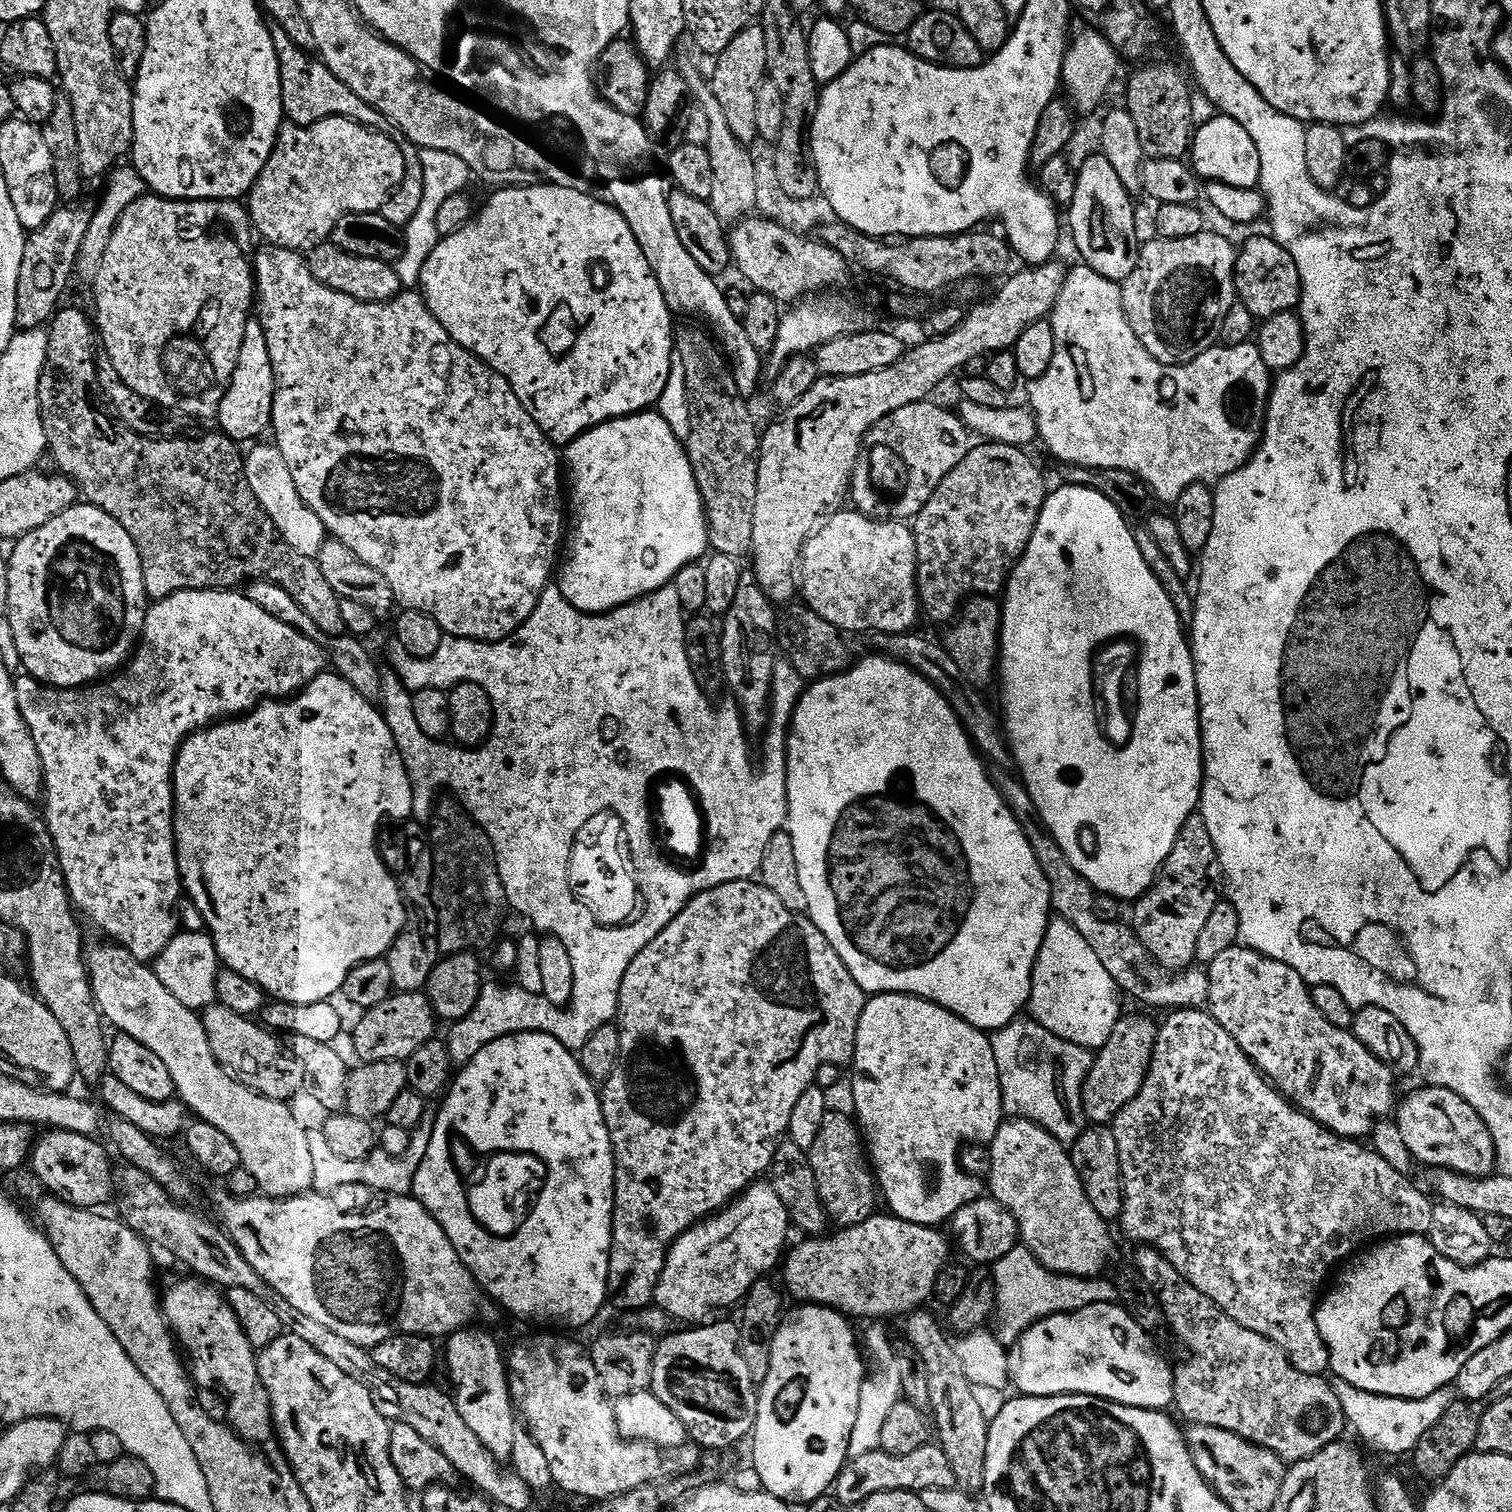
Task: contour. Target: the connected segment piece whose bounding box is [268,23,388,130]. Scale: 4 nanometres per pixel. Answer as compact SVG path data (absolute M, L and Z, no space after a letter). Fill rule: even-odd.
M268 24L268 29L274 42L274 50L278 54L280 81L282 82L282 98L284 99L284 115L293 125L303 126L324 120L327 116L341 116L347 120L358 121L376 130L387 127L387 120L376 110L358 98L350 86L342 83L337 76L319 59L311 60L309 53L299 48L282 30L282 26Z

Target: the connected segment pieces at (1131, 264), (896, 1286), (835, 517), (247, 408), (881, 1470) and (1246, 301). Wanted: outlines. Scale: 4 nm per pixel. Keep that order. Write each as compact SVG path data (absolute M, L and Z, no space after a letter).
M1095 154L1076 174L1074 198L1066 212L1066 220L1072 223L1072 236L1085 265L1098 274L1117 282L1123 282L1136 269L1138 243L1136 244L1136 208L1132 205L1133 193L1122 186L1114 166L1103 154Z
M877 1214L858 1226L840 1230L837 1236L828 1234L823 1238L805 1239L805 1244L798 1245L792 1253L789 1251L788 1261L787 1256L783 1261L783 1287L786 1292L788 1287L787 1295L792 1295L796 1302L821 1304L823 1308L833 1308L849 1318L861 1316L864 1320L880 1320L883 1316L907 1317L927 1305L924 1303L928 1299L933 1299L940 1273L949 1263L949 1237L944 1237L940 1231L936 1226L906 1222L891 1214Z
M841 510L825 519L820 527L812 534L811 540L804 543L804 554L800 558L798 569L798 588L802 593L803 603L812 609L814 614L826 618L835 628L839 628L841 633L865 632L906 632L915 629L916 619L921 619L922 609L920 607L920 593L916 590L916 533L907 523L895 520L874 520L870 516L863 516L861 512L855 510Z
M252 318L249 319L246 334L242 338L242 354L238 354L234 378L226 390L226 398L222 398L222 406L218 413L219 431L237 442L259 441L263 437L260 435L271 429L275 397L276 375L270 362L270 346L266 346L266 334L259 319Z
M930 1442L922 1450L913 1450L905 1456L886 1454L879 1450L861 1456L852 1456L838 1474L834 1485L836 1501L841 1506L851 1506L866 1502L874 1494L883 1492L915 1492L917 1494L931 1488L956 1488L954 1471L939 1443Z
M1271 235L1252 236L1238 248L1236 258L1236 295L1239 303L1250 310L1250 314L1257 318L1267 318L1277 316L1283 312L1291 312L1299 309L1300 306L1300 275L1298 266L1294 266L1294 258L1282 245L1273 240Z

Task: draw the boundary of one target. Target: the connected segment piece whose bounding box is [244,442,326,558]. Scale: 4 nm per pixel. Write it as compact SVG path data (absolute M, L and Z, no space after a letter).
M260 442L251 453L247 453L244 461L244 477L248 479L254 498L266 510L266 514L274 522L280 537L298 554L319 557L326 539L326 531L319 511L315 507L302 502L302 494L298 494L298 486L294 486L294 478L290 474L290 466L286 466L286 458L282 458L282 450L275 443Z

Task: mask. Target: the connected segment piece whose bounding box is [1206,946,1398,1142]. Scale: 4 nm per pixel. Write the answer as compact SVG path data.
M1235 946L1210 961L1206 971L1210 982L1207 1007L1218 1026L1222 1026L1222 1030L1242 1046L1252 1063L1300 1111L1307 1112L1335 1136L1357 1142L1371 1137L1378 1120L1393 1115L1398 1104L1398 1080L1392 1069L1374 1058L1374 1054L1370 1054L1370 1050L1366 1050L1349 1029L1333 1026L1322 1018L1318 1006L1314 1006L1312 988L1300 977L1298 970L1281 960L1266 958L1252 948Z

